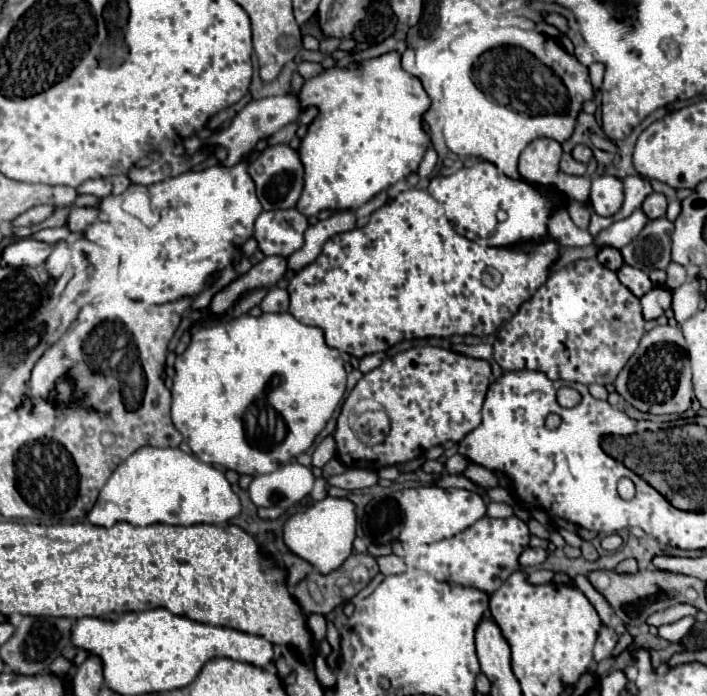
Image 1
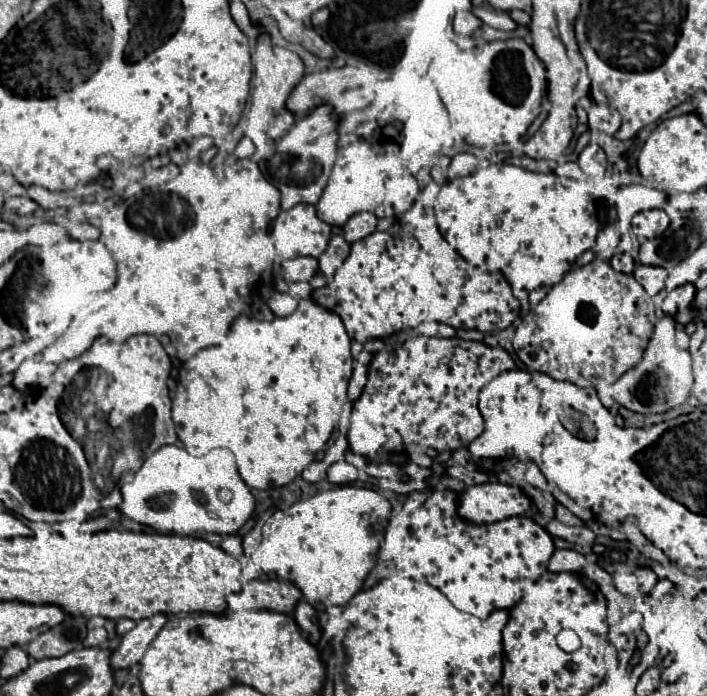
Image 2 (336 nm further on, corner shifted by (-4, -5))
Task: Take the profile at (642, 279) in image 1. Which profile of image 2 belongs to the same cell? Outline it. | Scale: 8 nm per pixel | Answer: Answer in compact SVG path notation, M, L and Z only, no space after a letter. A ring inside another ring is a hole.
M638 266L638 270L634 272L634 278L644 286L648 296L656 296L664 288L666 276L668 272L658 266Z

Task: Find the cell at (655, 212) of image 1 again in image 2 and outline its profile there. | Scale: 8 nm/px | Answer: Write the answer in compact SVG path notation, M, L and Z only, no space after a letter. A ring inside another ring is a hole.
M660 208L642 210L632 218L632 230L636 236L642 236L642 238L656 238L664 234L668 224L670 224L670 218Z

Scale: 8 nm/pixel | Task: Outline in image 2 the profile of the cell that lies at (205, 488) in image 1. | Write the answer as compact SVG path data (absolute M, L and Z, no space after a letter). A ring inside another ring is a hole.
M176 444L162 446L144 460L142 468L134 474L134 480L130 484L124 484L120 490L122 490L122 506L120 506L122 514L126 518L146 524L156 532L174 532L182 536L202 536L208 532L222 536L234 534L254 512L254 496L238 474L234 454L224 448L212 450L210 454L196 458Z

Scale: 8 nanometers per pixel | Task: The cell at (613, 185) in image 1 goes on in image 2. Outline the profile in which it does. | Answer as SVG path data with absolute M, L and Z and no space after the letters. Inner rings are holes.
M628 184L618 190L616 196L616 210L622 224L628 224L632 216L640 210L652 210L652 208L666 208L668 206L668 194L650 186L642 184Z

